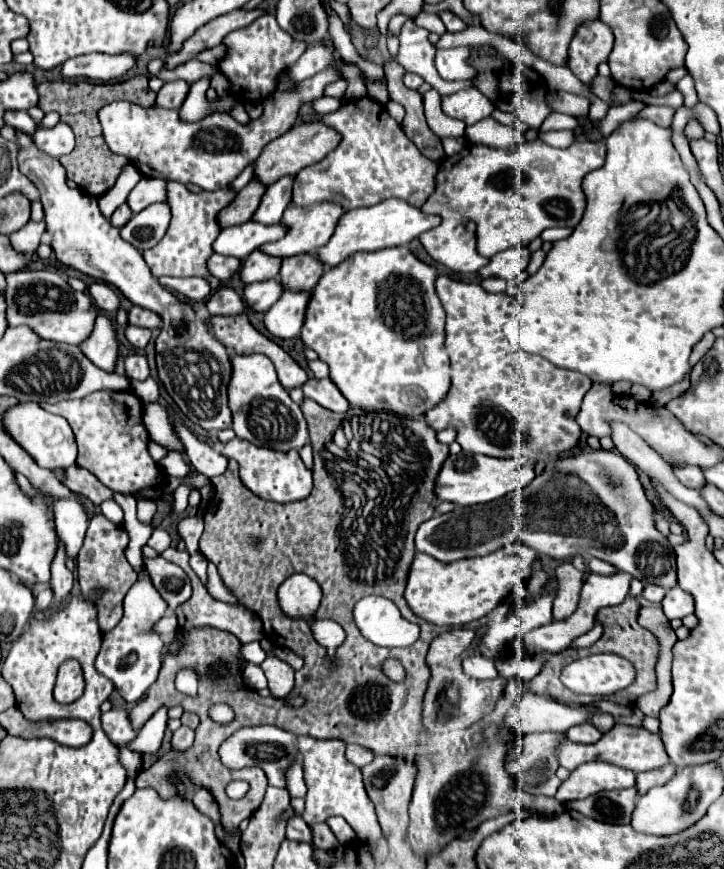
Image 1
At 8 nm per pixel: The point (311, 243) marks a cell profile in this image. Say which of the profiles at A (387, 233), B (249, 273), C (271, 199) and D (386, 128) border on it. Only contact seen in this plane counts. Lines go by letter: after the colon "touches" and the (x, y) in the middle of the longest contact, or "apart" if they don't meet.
A: touches (332, 234)
B: touches (270, 254)
C: touches (283, 212)
D: touches (320, 203)

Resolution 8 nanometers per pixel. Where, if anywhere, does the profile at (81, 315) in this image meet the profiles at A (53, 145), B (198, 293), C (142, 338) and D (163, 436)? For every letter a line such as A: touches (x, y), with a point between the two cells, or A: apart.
A: apart
B: apart
C: apart
D: apart

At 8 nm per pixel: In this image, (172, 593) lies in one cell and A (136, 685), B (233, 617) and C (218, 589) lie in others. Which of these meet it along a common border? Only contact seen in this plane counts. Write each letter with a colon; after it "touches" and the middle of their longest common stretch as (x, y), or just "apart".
A: touches (157, 590)
B: touches (189, 580)
C: apart

